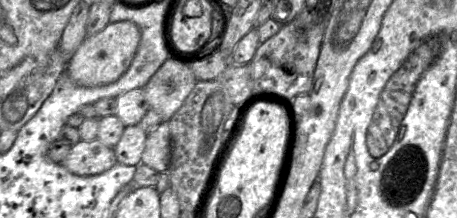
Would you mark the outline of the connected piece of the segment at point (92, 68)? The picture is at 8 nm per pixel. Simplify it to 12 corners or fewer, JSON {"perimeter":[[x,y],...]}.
{"perimeter":[[131,21],[85,38],[66,72],[81,86],[117,81],[137,52]]}

